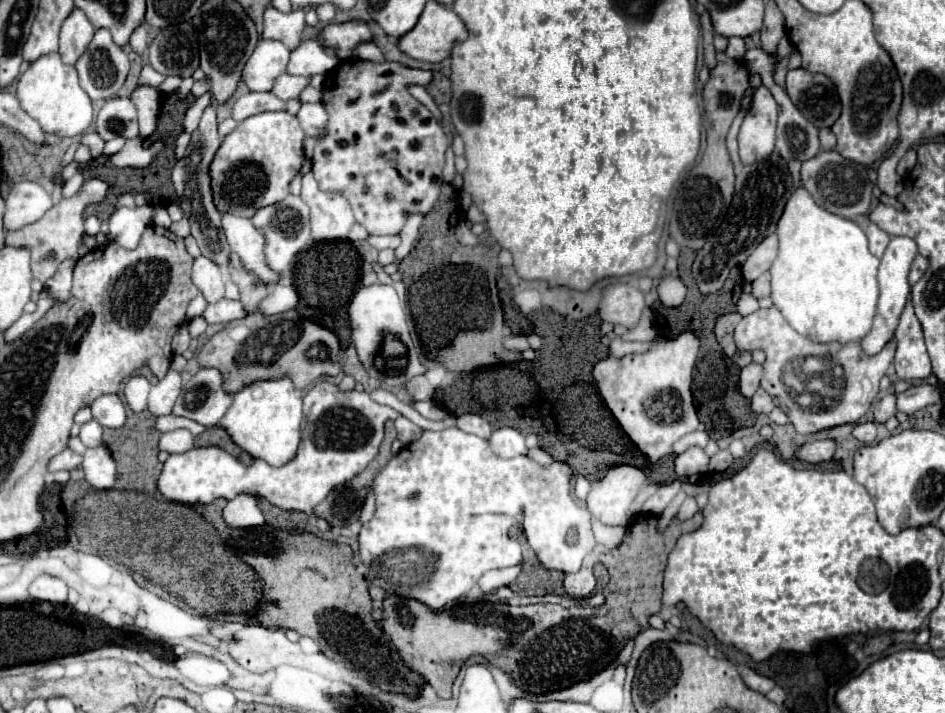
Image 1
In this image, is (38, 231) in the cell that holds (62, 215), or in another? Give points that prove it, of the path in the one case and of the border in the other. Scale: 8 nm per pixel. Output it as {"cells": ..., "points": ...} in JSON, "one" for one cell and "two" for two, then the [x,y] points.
{"cells":"one","points":[[53,226]]}

